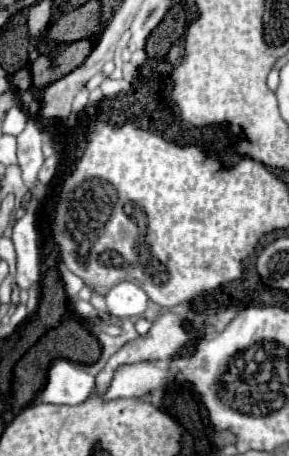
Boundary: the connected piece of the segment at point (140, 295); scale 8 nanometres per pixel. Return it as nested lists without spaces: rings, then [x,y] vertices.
[[[124,281],[110,289],[106,295],[106,307],[114,317],[142,317],[148,309],[148,295],[140,285]]]

